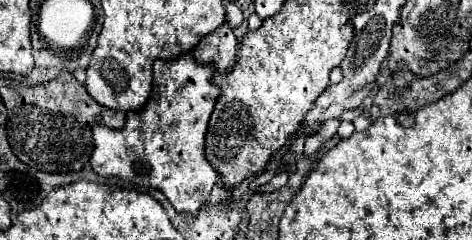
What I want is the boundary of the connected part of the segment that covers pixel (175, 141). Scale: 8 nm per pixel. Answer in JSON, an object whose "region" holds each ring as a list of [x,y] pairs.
{"region":[[[184,53],[176,59],[156,59],[154,63],[154,85],[152,95],[140,111],[126,113],[126,125],[120,131],[112,131],[104,125],[92,127],[94,137],[94,153],[90,157],[92,169],[106,177],[116,175],[138,187],[154,187],[160,189],[176,211],[196,213],[210,197],[210,191],[218,179],[218,171],[208,163],[204,155],[204,135],[208,129],[208,119],[214,109],[216,97],[220,95],[220,87],[212,83],[214,67],[212,63],[202,65],[194,59],[192,53]]]}

